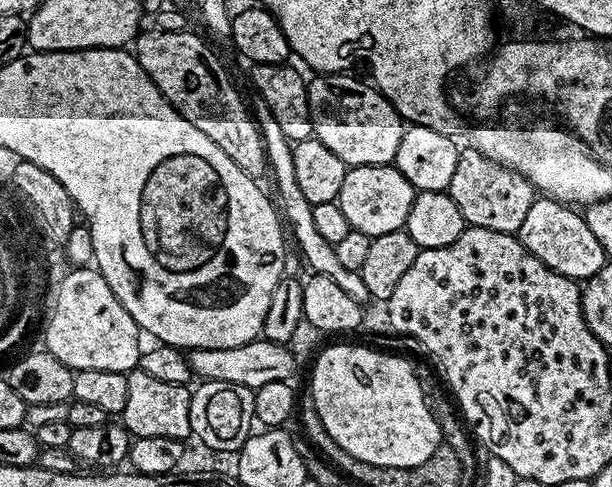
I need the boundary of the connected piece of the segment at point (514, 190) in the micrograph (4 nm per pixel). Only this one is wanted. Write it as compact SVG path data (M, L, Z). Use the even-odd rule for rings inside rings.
M471 145L461 150L447 192L454 205L462 209L462 217L467 226L494 229L507 235L519 232L530 205L538 198L536 188L530 180L522 177L522 173L486 157Z

